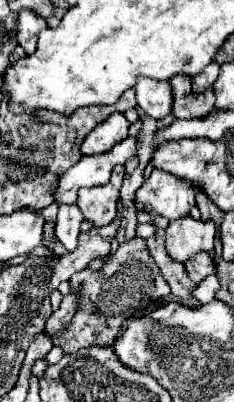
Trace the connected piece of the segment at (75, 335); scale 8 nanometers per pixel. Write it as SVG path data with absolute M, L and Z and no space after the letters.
M138 237L128 243L120 243L118 251L106 257L102 269L74 273L70 277L70 291L78 295L78 309L70 325L54 335L54 345L58 345L64 353L76 353L94 345L112 345L128 317L138 315L138 311L144 311L154 301L162 301L170 295L170 287L162 279L154 259L150 259L144 239Z

